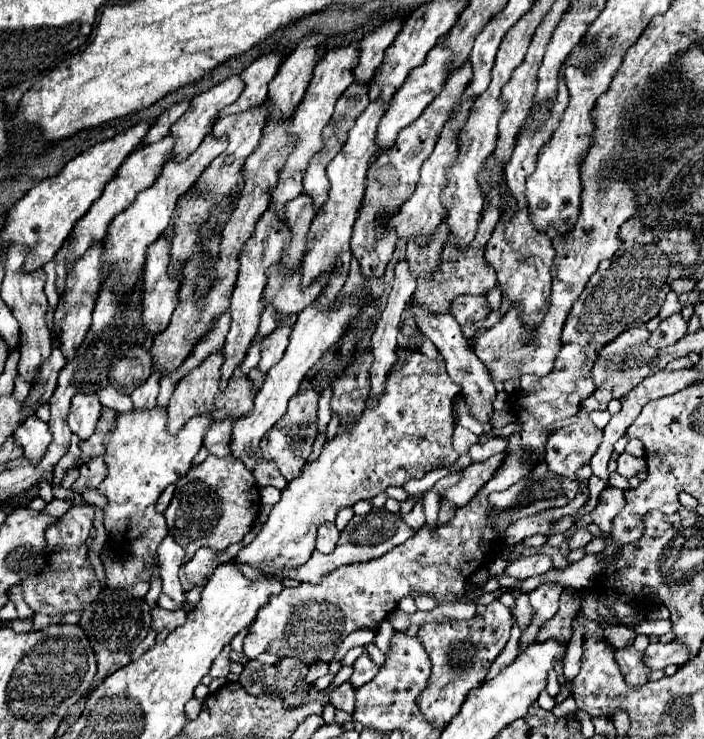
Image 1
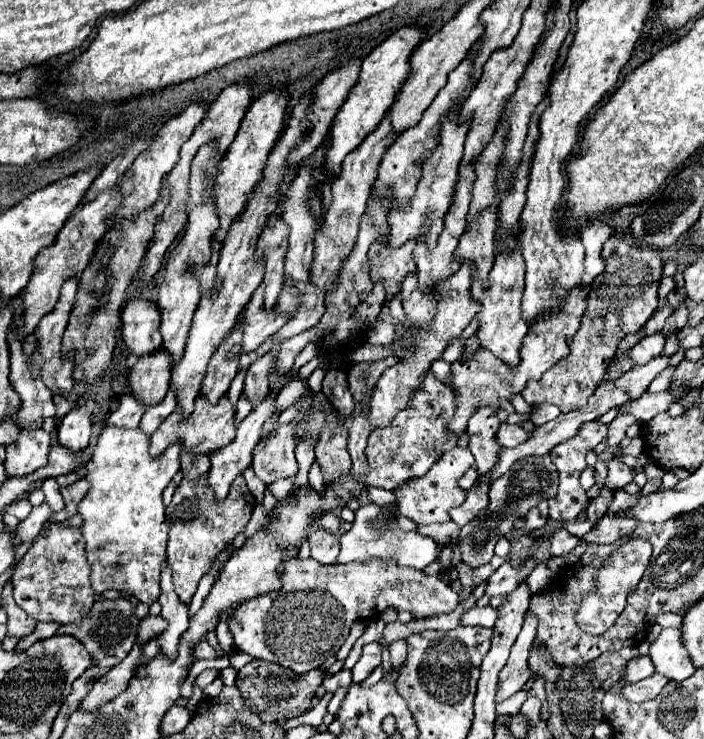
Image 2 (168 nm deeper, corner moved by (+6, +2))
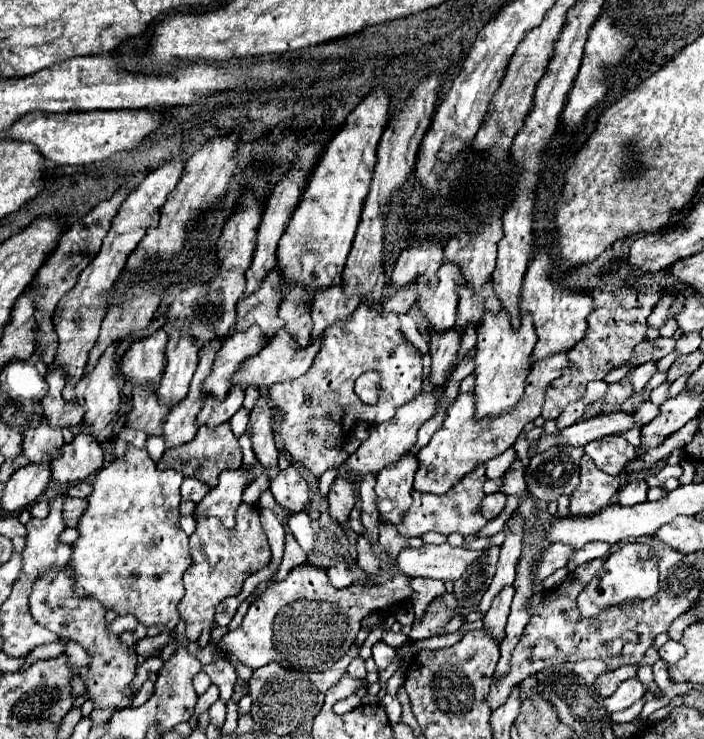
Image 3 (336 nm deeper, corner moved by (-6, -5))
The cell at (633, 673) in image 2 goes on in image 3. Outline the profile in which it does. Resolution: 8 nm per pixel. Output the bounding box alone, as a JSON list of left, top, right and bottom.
[604,677,646,713]

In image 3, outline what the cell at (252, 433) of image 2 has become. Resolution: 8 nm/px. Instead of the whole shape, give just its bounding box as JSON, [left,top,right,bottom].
[196,467,250,527]

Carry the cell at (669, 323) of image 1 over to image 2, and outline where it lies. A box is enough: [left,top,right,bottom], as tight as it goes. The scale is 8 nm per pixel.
[630,334,664,366]

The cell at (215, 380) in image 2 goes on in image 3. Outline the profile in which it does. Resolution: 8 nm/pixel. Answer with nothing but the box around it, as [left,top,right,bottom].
[198,387,244,427]

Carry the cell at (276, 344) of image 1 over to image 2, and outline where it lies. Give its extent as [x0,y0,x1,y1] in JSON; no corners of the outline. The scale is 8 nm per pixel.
[244,352,274,406]

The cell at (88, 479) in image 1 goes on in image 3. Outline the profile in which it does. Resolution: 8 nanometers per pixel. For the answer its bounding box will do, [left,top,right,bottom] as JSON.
[64,497,88,527]

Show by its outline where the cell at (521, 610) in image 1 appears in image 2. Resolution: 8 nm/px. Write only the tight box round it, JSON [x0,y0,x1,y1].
[460,606,496,628]

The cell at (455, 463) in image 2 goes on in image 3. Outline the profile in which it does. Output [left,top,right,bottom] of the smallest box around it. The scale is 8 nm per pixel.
[396,465,488,537]

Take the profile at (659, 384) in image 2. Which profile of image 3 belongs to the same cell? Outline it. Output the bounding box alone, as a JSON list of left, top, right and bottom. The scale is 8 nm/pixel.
[634,401,660,425]

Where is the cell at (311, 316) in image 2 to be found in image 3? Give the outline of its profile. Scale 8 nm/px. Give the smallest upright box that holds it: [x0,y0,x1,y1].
[232,329,322,389]

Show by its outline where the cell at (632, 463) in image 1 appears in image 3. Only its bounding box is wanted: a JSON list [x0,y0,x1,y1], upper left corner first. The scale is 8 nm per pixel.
[618,479,648,505]

